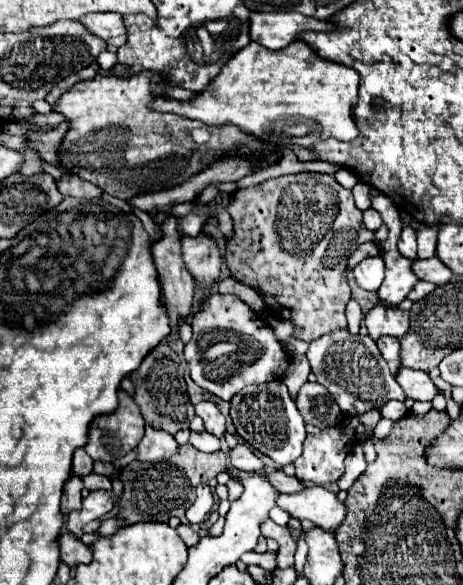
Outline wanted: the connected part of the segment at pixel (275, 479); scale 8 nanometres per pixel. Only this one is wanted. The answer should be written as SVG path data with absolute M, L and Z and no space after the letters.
M273 471L273 473L267 473L265 477L279 493L295 493L303 489L303 483L297 477L287 477L283 471Z

